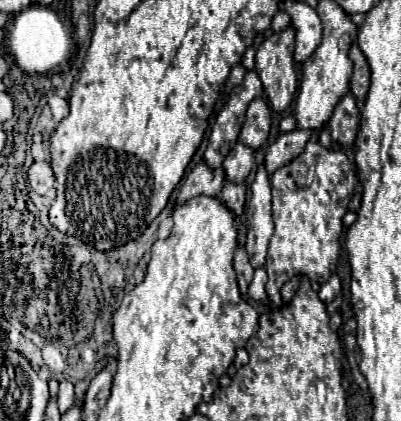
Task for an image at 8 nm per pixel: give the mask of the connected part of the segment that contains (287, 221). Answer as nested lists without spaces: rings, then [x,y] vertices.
[[[308,141],[304,153],[296,157],[290,165],[274,171],[270,183],[272,183],[272,217],[274,217],[276,229],[268,247],[264,269],[268,273],[266,293],[274,305],[280,305],[280,287],[294,275],[304,273],[318,283],[326,283],[328,277],[336,271],[338,257],[340,257],[342,217],[348,211],[348,203],[350,203],[348,197],[352,197],[356,187],[356,173],[342,151],[326,149],[316,141]]]

